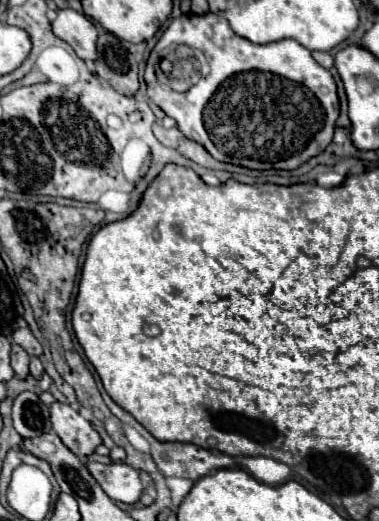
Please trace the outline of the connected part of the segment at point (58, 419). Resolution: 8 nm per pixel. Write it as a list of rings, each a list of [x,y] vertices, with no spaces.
[[[54,402],[50,406],[52,430],[60,436],[62,444],[72,450],[76,456],[90,456],[96,446],[102,444],[100,434],[92,428],[88,420],[84,420],[74,408],[62,402]]]

